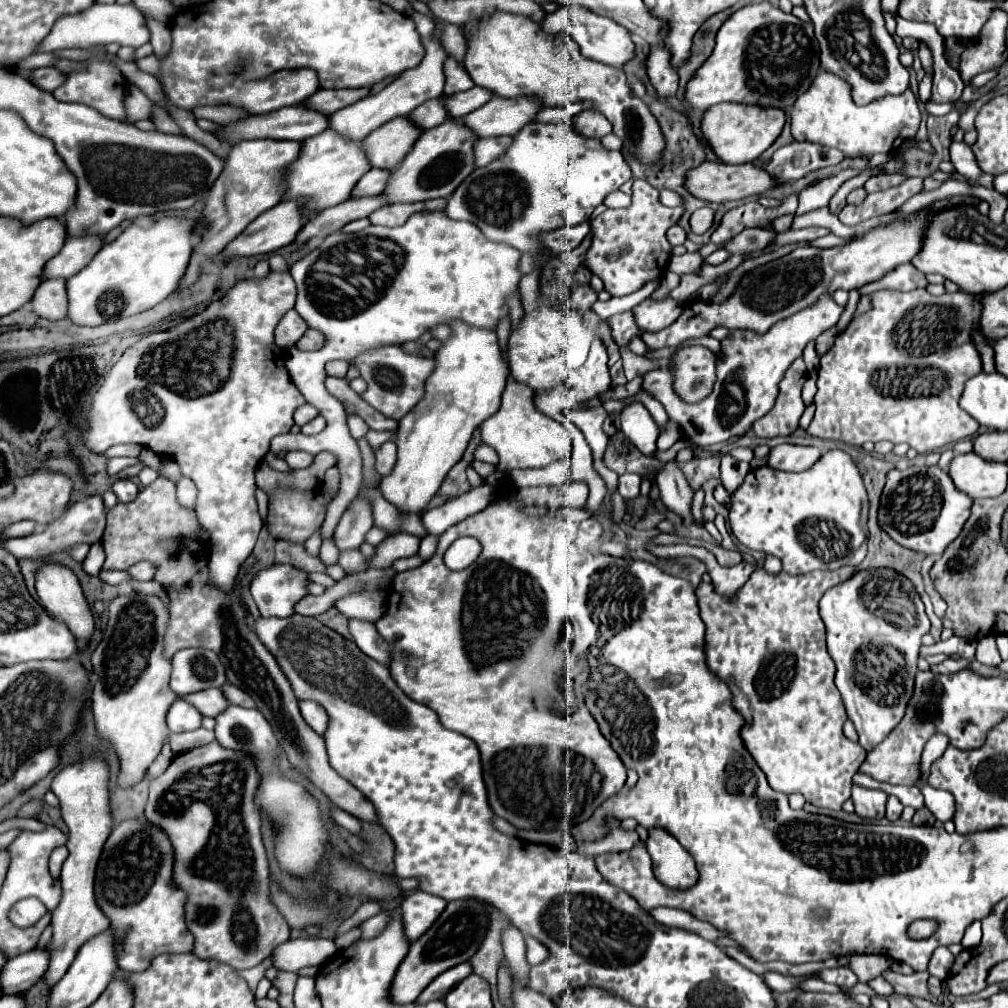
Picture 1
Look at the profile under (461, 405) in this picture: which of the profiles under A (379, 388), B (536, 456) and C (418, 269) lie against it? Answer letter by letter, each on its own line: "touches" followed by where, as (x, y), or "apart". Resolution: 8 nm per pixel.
A: touches (424, 389)
B: touches (499, 403)
C: touches (472, 325)

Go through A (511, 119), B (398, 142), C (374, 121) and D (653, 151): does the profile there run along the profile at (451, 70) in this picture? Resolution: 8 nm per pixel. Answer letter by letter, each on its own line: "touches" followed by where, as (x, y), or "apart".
A: apart
B: apart
C: touches (444, 75)
D: touches (468, 73)

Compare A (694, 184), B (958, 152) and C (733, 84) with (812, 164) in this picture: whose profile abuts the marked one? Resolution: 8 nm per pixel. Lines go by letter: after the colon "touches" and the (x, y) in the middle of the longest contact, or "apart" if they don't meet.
A: touches (771, 176)
B: apart
C: apart

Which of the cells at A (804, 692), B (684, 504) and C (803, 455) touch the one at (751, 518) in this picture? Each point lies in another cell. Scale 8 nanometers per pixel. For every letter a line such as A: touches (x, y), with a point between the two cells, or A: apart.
A: touches (819, 569)
B: apart
C: touches (795, 471)

